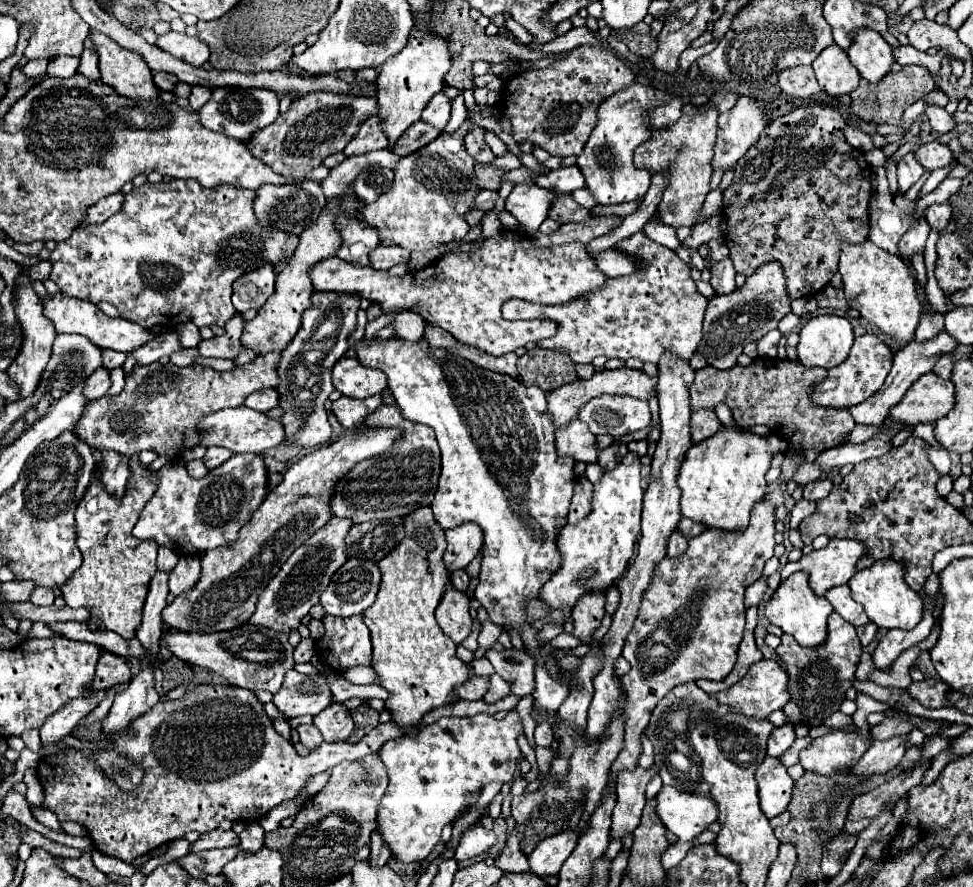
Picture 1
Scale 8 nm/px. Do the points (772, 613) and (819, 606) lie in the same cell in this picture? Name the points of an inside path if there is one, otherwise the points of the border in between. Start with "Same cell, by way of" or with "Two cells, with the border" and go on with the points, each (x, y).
Same cell, by way of (798, 604)

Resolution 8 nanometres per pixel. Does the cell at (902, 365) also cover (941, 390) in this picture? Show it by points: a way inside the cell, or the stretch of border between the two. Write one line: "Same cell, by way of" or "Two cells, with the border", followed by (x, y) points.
Two cells, with the border (889, 417), (891, 409), (899, 403), (903, 395), (909, 390), (909, 387), (919, 377), (932, 372)

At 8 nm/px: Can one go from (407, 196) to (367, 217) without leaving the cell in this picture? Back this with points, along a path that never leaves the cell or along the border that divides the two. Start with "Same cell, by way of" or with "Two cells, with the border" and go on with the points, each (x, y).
Same cell, by way of (372, 221)

